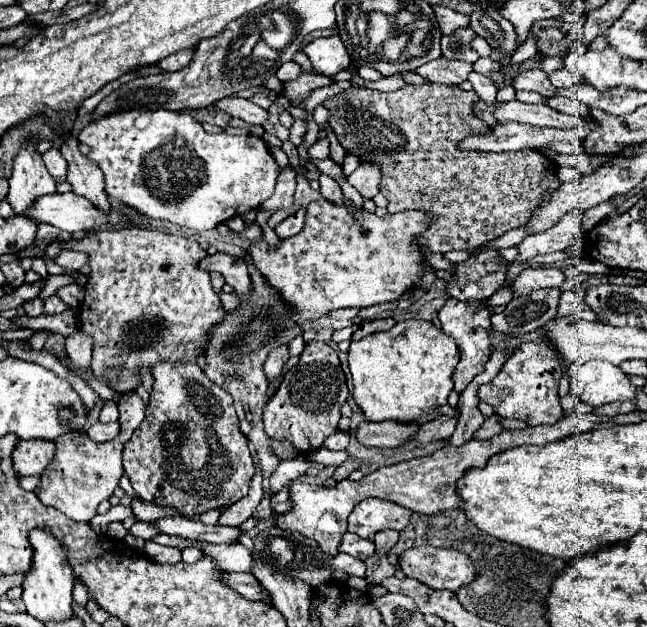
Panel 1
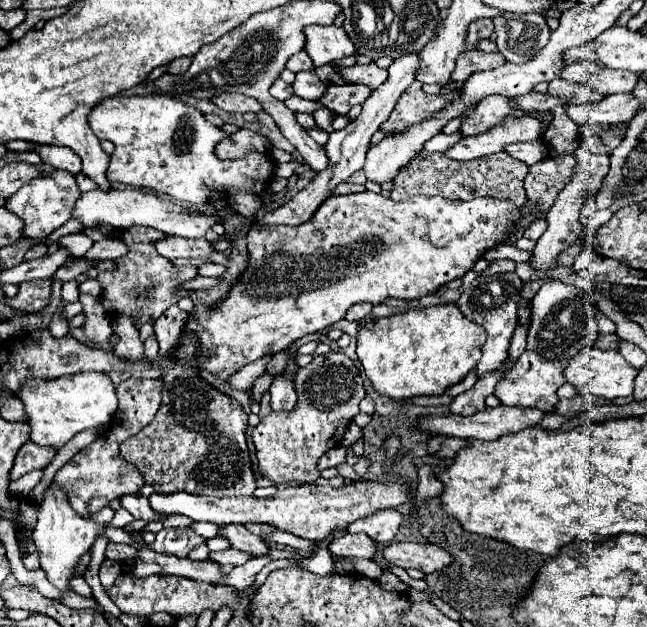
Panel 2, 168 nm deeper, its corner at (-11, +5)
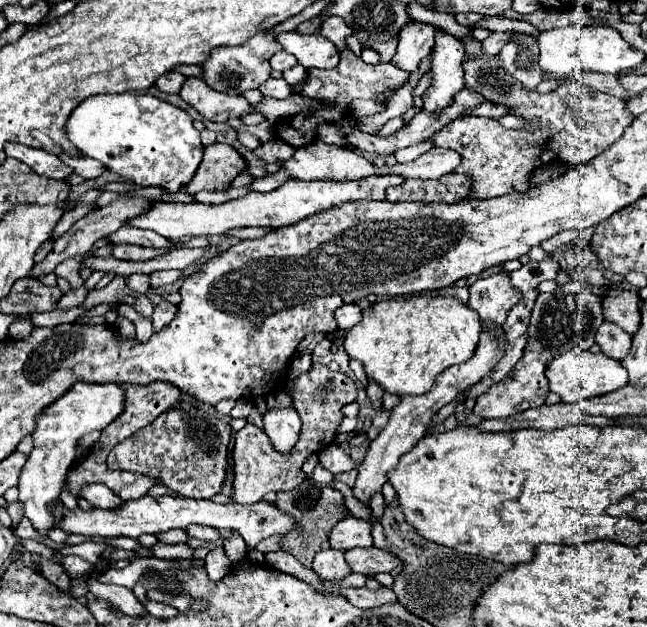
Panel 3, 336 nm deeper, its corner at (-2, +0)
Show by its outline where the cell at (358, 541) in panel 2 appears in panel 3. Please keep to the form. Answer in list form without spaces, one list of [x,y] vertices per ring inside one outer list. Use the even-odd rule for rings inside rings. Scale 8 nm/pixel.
[[[327,549],[327,551],[319,551],[315,555],[315,561],[313,561],[313,571],[323,579],[323,581],[329,581],[329,583],[339,583],[343,581],[351,571],[345,563],[345,551],[339,551],[339,549]]]

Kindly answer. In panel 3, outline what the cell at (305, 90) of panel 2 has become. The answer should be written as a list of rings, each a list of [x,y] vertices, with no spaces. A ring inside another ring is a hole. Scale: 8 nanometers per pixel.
[[[295,65],[295,67],[291,67],[289,71],[283,73],[283,79],[285,79],[289,85],[293,85],[293,83],[301,83],[301,81],[305,79],[305,73],[307,73],[307,69],[303,69],[301,65]]]

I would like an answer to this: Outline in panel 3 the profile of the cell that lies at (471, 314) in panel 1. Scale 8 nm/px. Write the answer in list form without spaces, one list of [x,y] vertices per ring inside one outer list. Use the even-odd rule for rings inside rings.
[[[509,273],[491,275],[487,279],[477,279],[469,287],[469,307],[475,309],[483,321],[505,323],[507,311],[519,301],[519,291],[511,285]]]

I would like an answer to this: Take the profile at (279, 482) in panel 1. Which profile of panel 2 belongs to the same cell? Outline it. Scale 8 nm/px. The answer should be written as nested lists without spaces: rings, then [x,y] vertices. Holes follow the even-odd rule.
[[[336,446],[336,448],[328,450],[328,454],[324,454],[324,458],[320,458],[320,462],[318,462],[316,468],[322,472],[324,468],[338,466],[338,464],[342,464],[344,460],[346,460],[346,448],[344,448],[344,446]]]

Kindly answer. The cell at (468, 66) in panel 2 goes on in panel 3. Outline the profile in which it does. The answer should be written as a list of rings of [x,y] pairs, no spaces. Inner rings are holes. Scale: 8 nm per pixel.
[[[491,33],[483,41],[483,53],[487,53],[487,55],[499,55],[501,47],[505,43],[509,43],[513,37],[515,37],[515,33]]]

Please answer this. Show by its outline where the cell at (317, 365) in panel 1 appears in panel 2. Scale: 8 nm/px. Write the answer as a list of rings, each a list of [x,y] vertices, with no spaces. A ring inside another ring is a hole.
[[[330,350],[324,356],[316,356],[308,366],[298,368],[294,374],[294,386],[298,394],[298,402],[294,410],[290,412],[270,412],[252,432],[252,440],[256,446],[256,458],[258,458],[258,472],[276,484],[282,482],[316,482],[320,478],[320,472],[316,470],[318,458],[328,452],[330,448],[340,446],[342,434],[352,422],[352,418],[360,412],[358,404],[364,398],[364,386],[358,368],[354,362],[342,352],[342,350]]]

